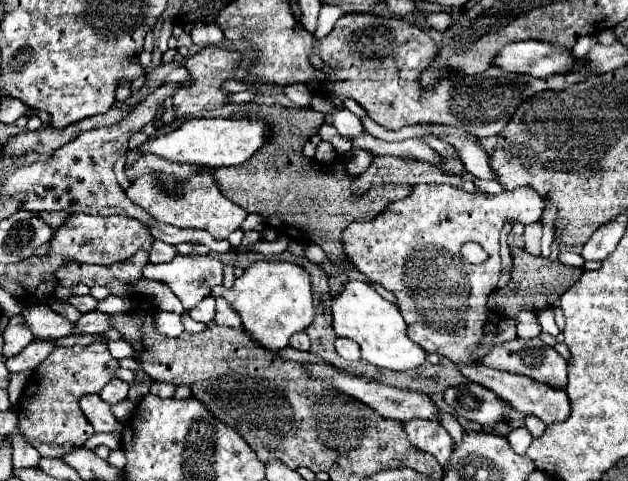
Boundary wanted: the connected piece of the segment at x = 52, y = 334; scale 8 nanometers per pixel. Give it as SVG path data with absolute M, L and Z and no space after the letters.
M28 304L24 306L22 314L28 320L34 340L58 340L74 330L74 324L70 324L62 314L54 312L48 304Z

